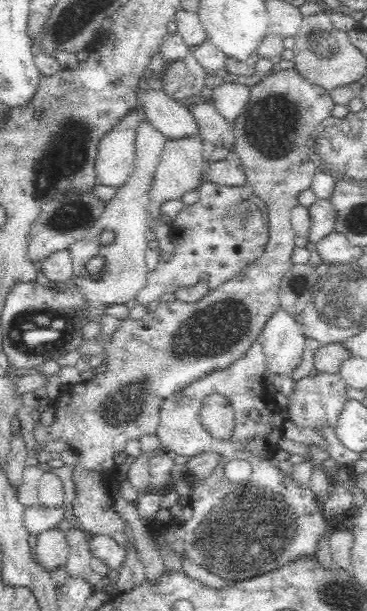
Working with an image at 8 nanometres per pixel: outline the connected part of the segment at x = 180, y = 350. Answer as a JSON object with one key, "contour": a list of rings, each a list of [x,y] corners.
{"contour":[[[285,69],[277,72],[269,73],[266,77],[262,77],[259,83],[251,87],[251,92],[249,100],[243,109],[240,116],[234,120],[234,132],[236,137],[235,150],[238,156],[238,161],[241,161],[241,169],[246,174],[246,182],[253,192],[266,204],[268,208],[268,241],[265,245],[265,252],[257,257],[252,264],[247,265],[242,271],[237,272],[233,278],[226,280],[223,284],[220,284],[216,289],[208,289],[207,296],[199,300],[199,302],[181,302],[179,299],[175,299],[175,302],[165,302],[159,300],[157,308],[153,312],[145,313],[144,316],[137,320],[137,318],[124,318],[121,320],[119,328],[110,336],[110,339],[102,344],[103,355],[107,356],[107,364],[105,364],[105,371],[98,373],[95,377],[88,381],[73,382],[67,384],[61,389],[58,396],[55,398],[55,409],[53,413],[55,415],[55,422],[53,425],[43,426],[42,424],[37,424],[33,430],[34,438],[38,445],[44,446],[46,442],[53,439],[58,439],[63,437],[71,443],[71,449],[76,451],[78,455],[77,466],[72,470],[72,478],[76,485],[76,496],[73,501],[73,513],[75,516],[75,522],[89,535],[107,535],[113,538],[119,545],[125,546],[127,536],[125,535],[125,530],[127,530],[127,522],[123,518],[120,518],[119,514],[111,509],[109,497],[107,497],[107,480],[108,478],[104,476],[103,471],[115,470],[117,466],[115,465],[114,456],[124,450],[125,444],[129,440],[140,439],[145,434],[155,434],[160,423],[160,406],[162,402],[175,395],[175,392],[183,390],[188,384],[195,382],[195,380],[201,380],[207,377],[211,372],[217,372],[217,370],[227,370],[231,364],[241,360],[245,356],[245,352],[251,348],[251,344],[259,341],[259,336],[267,324],[267,320],[277,312],[280,308],[280,302],[278,301],[279,287],[281,280],[284,275],[289,271],[294,263],[291,260],[293,250],[295,246],[295,231],[292,229],[292,222],[290,221],[290,216],[293,208],[300,205],[299,196],[303,191],[309,191],[311,184],[313,184],[313,176],[317,174],[319,170],[315,163],[308,156],[307,144],[309,138],[314,133],[315,128],[323,123],[327,118],[331,117],[331,111],[334,107],[334,100],[330,97],[329,92],[325,92],[320,86],[315,86],[306,80],[303,80],[294,69]]]}

